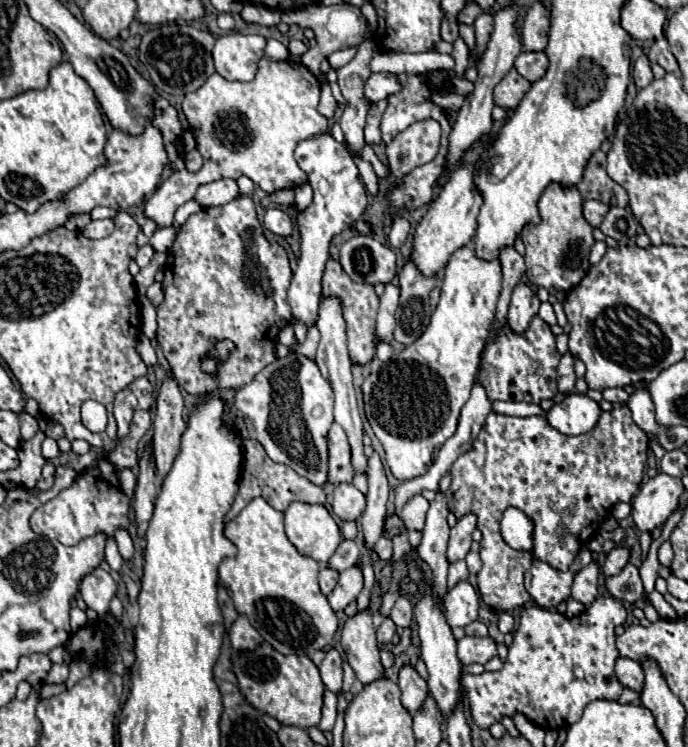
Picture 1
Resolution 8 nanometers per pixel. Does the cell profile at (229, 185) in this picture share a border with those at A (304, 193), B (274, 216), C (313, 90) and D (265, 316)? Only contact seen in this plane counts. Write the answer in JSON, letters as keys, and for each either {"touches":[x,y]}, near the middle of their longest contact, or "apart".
{"A":"apart","B":"apart","C":{"touches":[212,181]},"D":{"touches":[221,204]}}

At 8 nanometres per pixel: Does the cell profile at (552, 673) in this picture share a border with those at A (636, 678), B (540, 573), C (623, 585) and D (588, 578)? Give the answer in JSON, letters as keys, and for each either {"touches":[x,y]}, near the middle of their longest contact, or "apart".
{"A":{"touches":[615,672]},"B":{"touches":[542,607]},"C":{"touches":[615,598]},"D":{"touches":[592,601]}}

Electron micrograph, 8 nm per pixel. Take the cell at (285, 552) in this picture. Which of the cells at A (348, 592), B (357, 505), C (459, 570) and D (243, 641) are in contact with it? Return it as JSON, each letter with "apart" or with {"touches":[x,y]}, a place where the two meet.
{"A":{"touches":[329,604]},"B":"apart","C":"apart","D":{"touches":[252,625]}}

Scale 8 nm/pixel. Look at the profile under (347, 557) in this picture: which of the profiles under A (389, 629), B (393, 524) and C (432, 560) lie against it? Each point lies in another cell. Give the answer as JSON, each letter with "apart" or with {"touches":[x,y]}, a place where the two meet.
{"A":"apart","B":"apart","C":"apart"}

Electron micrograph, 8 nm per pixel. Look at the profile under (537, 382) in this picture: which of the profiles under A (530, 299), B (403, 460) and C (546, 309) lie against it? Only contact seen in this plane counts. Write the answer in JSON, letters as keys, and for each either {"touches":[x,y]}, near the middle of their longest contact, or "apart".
{"A":{"touches":[524,329]},"B":{"touches":[479,359]},"C":{"touches":[543,320]}}

